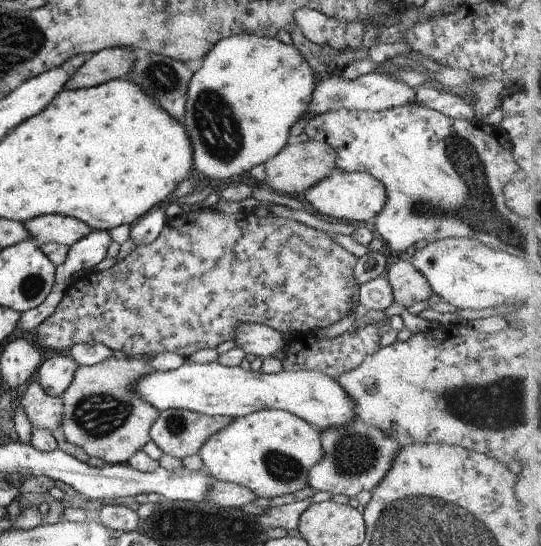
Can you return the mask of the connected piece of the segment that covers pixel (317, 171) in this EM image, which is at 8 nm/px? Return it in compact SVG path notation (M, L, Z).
M292 140L287 142L274 157L264 162L264 181L269 189L281 195L304 193L337 169L335 159L336 152L323 141L308 140L299 143Z

